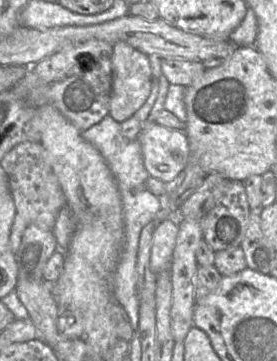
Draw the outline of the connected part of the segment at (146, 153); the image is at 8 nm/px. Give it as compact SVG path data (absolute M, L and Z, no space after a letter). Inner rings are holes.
M143 123L139 135L144 166L150 177L165 184L173 184L189 162L189 141L184 131L168 129L157 123Z

